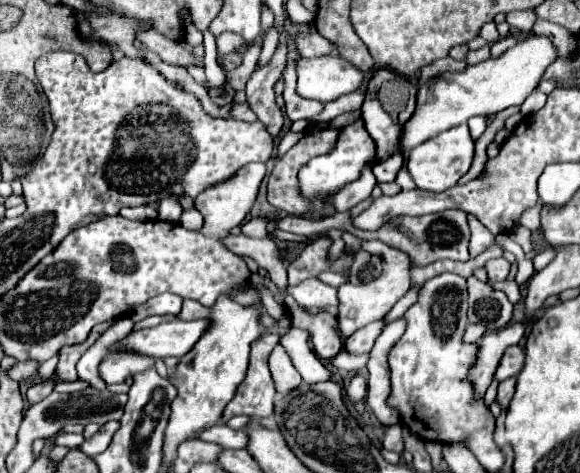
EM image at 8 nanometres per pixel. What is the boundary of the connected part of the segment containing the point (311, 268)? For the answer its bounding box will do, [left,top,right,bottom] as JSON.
[288,236,352,286]

